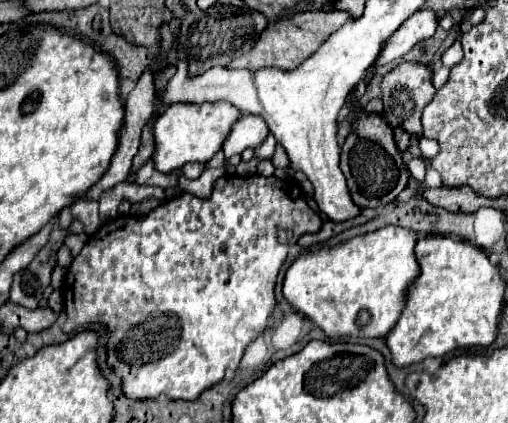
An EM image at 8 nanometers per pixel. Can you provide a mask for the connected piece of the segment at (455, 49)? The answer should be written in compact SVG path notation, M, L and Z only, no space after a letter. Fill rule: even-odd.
M456 40L444 54L442 54L442 66L454 66L454 64L458 64L460 60L462 60L462 46L460 46L460 42Z

